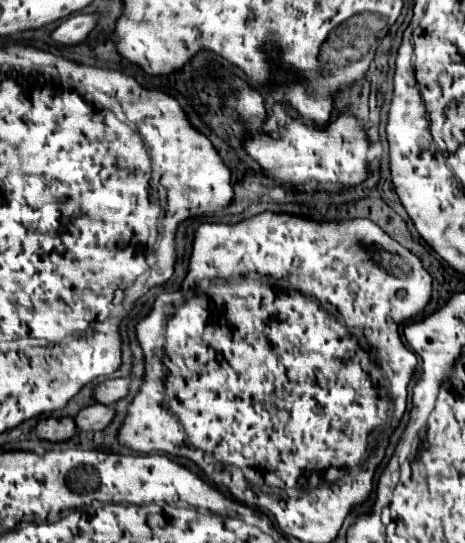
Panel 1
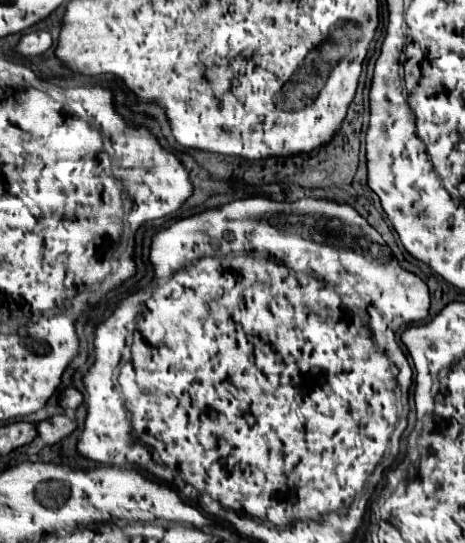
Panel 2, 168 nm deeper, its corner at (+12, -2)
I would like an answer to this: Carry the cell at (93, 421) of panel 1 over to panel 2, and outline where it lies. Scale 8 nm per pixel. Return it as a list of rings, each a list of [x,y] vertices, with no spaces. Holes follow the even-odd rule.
[[[54,415],[50,419],[44,419],[44,421],[36,423],[38,439],[46,445],[58,443],[60,439],[64,439],[72,431],[74,431],[74,421],[66,415]]]

